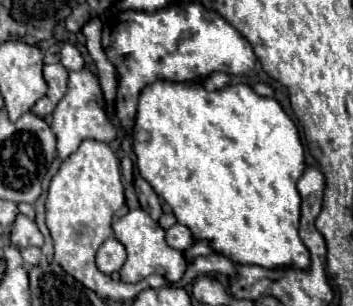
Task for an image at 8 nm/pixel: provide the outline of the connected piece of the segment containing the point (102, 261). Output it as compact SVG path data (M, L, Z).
M109 238L99 250L97 250L97 268L103 272L103 274L113 274L117 272L123 262L125 262L127 254L125 254L125 248L121 242L117 242L115 238Z

